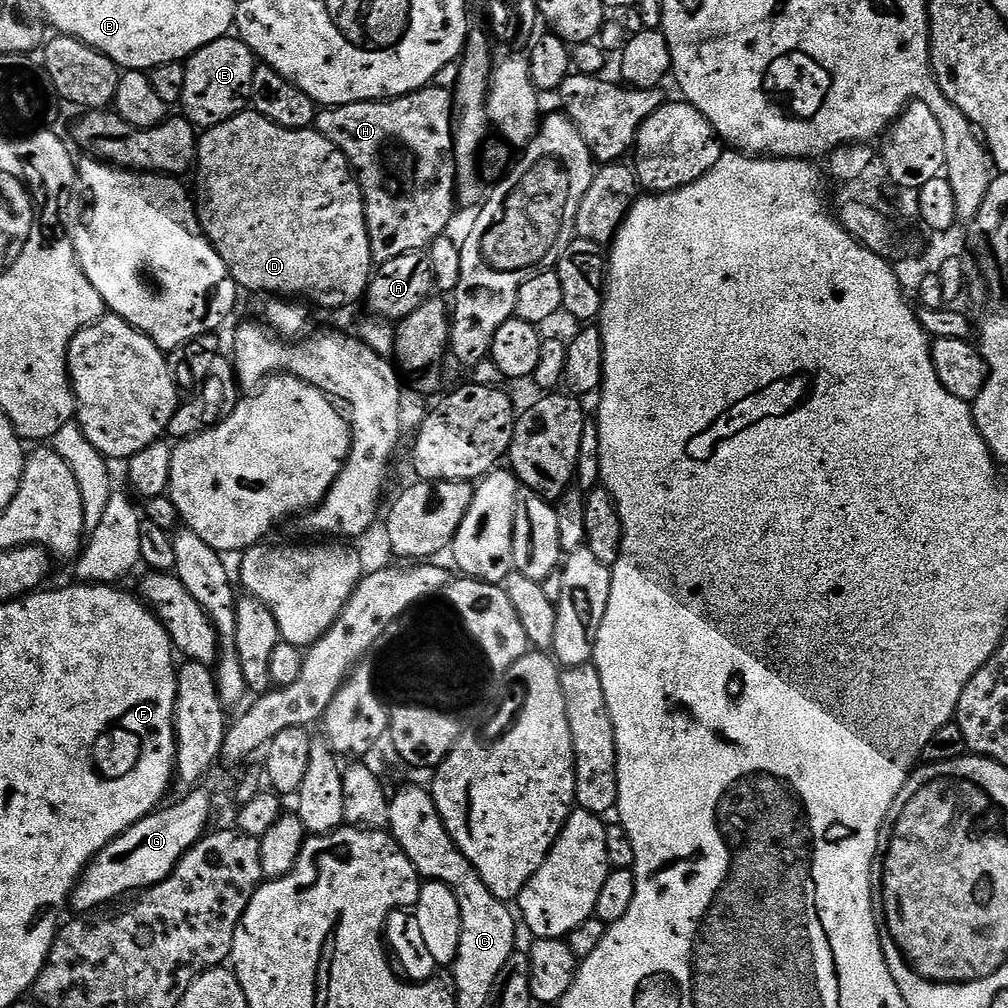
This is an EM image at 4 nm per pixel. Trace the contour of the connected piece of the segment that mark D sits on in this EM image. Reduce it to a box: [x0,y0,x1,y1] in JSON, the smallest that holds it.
[194,110,374,308]

